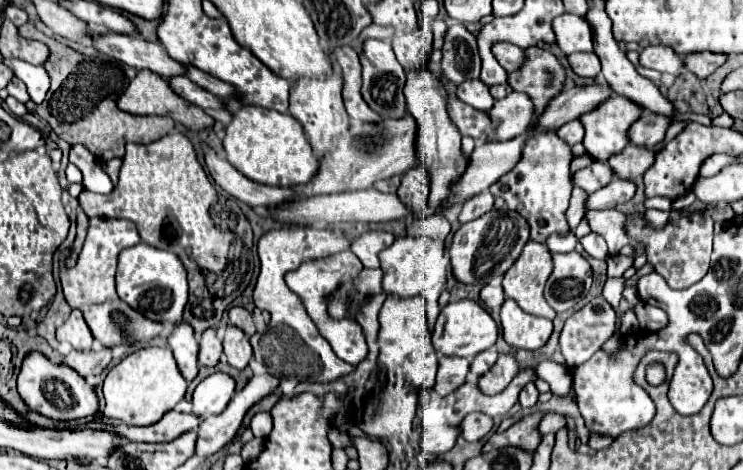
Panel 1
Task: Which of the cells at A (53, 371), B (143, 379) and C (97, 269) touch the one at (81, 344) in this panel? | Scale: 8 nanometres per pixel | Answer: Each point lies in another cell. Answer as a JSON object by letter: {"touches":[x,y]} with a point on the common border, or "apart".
{"A":"apart","B":"apart","C":{"touches":[86,323]}}

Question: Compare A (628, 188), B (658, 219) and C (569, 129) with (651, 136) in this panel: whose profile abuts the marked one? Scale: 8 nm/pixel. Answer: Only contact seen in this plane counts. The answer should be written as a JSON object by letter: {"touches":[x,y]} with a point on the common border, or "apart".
{"A":"apart","B":"apart","C":"apart"}

